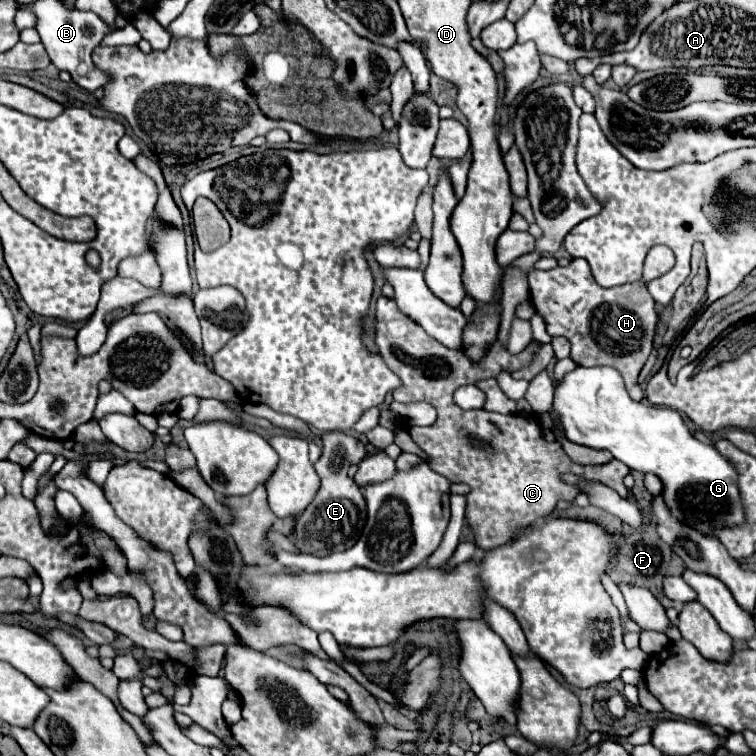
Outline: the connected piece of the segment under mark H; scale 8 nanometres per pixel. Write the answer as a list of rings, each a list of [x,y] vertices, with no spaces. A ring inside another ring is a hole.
[[[655,245],[645,258],[640,281],[603,288],[593,280],[589,264],[583,258],[573,258],[567,268],[557,266],[553,270],[531,270],[531,302],[537,314],[545,320],[547,334],[565,336],[571,342],[571,358],[575,364],[611,366],[619,370],[629,396],[639,402],[643,398],[643,390],[637,384],[637,376],[645,358],[649,358],[657,326],[655,302],[647,292],[646,284],[671,270],[674,264],[673,251],[665,245]]]

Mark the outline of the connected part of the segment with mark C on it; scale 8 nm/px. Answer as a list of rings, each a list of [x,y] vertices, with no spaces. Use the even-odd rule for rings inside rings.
[[[381,296],[379,298],[379,304],[377,304],[377,338],[375,338],[375,344],[377,344],[377,350],[381,352],[381,356],[385,358],[387,366],[403,380],[403,388],[399,388],[397,392],[393,392],[393,400],[397,402],[403,402],[403,404],[409,404],[409,402],[429,402],[435,410],[437,410],[437,420],[435,424],[431,426],[409,426],[407,432],[409,436],[413,438],[413,442],[429,456],[427,464],[429,468],[433,468],[433,472],[445,476],[447,480],[451,482],[457,482],[457,484],[467,484],[471,488],[469,494],[465,494],[467,498],[467,508],[465,508],[465,518],[475,534],[475,544],[483,550],[489,550],[489,548],[495,548],[495,546],[501,546],[505,542],[511,540],[511,534],[513,530],[521,528],[521,526],[529,526],[533,524],[535,520],[547,516],[555,504],[559,500],[567,500],[567,502],[573,502],[579,494],[579,488],[577,486],[569,486],[561,480],[563,474],[575,474],[575,476],[581,476],[585,480],[593,480],[593,482],[601,482],[609,488],[613,488],[621,498],[629,498],[631,492],[625,488],[623,484],[623,476],[629,472],[629,468],[625,464],[621,464],[619,460],[611,460],[607,464],[601,464],[601,466],[579,466],[579,464],[573,464],[569,460],[569,456],[565,456],[565,450],[561,446],[561,442],[547,442],[543,436],[541,436],[541,424],[537,422],[537,418],[533,414],[491,414],[487,410],[463,410],[455,404],[453,400],[453,392],[463,386],[463,384],[477,384],[479,380],[483,378],[493,378],[493,376],[499,376],[499,372],[515,372],[519,368],[525,368],[537,348],[541,348],[541,342],[537,340],[531,340],[531,344],[521,350],[519,354],[511,354],[509,350],[505,350],[501,346],[501,342],[493,342],[487,352],[483,354],[481,360],[477,360],[477,364],[467,356],[465,348],[461,350],[451,350],[451,348],[445,348],[439,340],[435,340],[433,336],[425,334],[425,330],[409,320],[409,316],[405,316],[393,298],[385,298]],[[491,422],[501,430],[501,432],[491,432]]]

